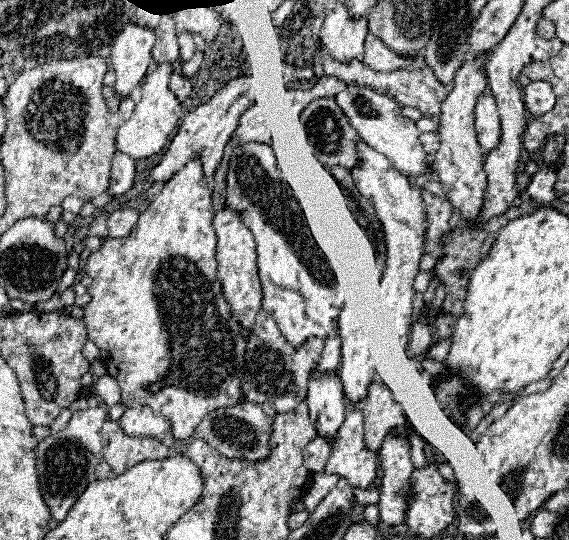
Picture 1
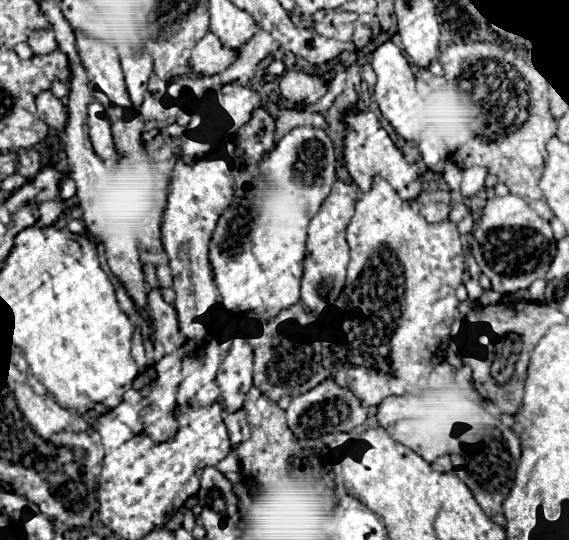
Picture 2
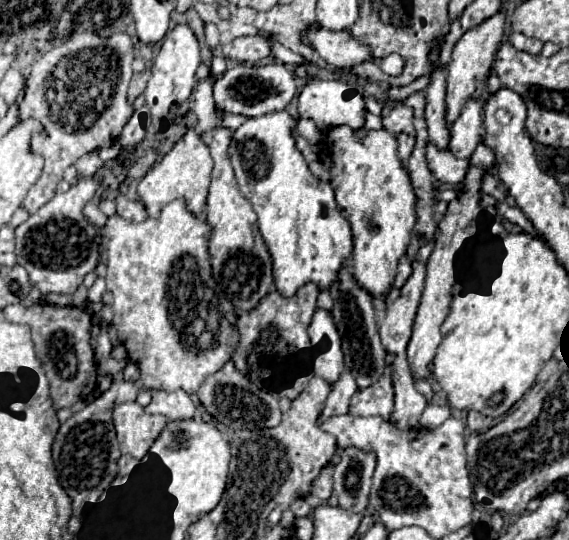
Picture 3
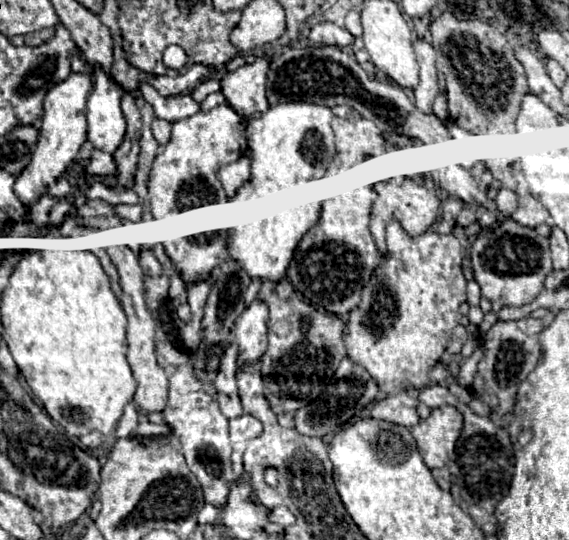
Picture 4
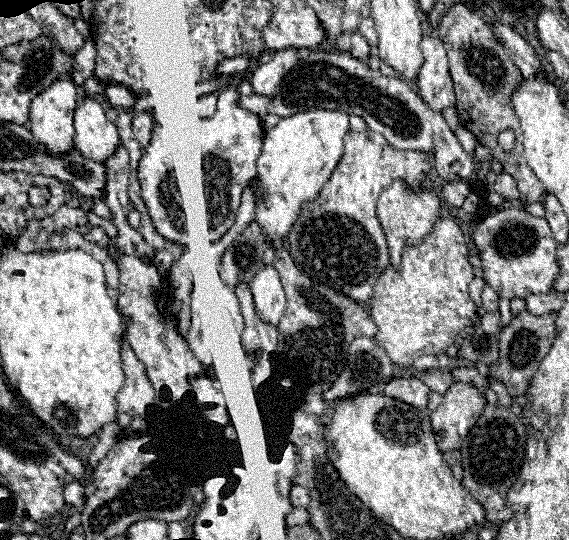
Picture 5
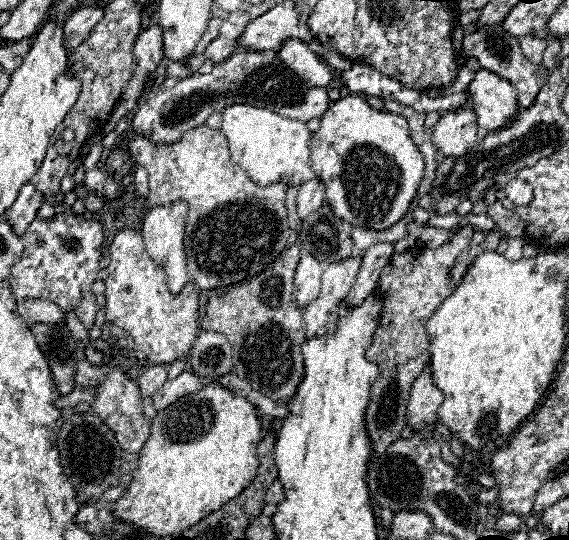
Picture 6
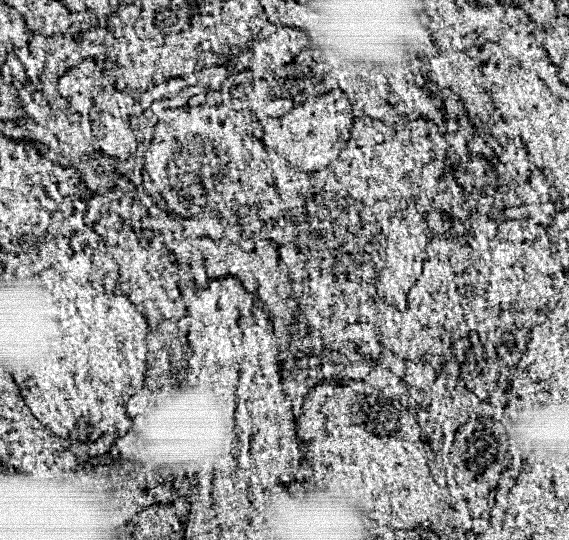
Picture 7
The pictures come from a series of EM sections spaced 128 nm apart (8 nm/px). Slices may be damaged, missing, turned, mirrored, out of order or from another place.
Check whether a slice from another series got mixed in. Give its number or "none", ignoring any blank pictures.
none

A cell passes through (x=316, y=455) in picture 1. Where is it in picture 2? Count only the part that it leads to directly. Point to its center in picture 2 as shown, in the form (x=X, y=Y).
(x=239, y=430)

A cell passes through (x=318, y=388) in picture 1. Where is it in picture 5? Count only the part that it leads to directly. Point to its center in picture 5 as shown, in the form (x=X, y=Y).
(x=267, y=289)

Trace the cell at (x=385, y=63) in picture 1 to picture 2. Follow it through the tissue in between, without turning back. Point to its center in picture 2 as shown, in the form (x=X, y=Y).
(x=209, y=58)

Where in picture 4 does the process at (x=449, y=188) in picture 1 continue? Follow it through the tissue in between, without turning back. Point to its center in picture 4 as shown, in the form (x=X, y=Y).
(x=94, y=38)

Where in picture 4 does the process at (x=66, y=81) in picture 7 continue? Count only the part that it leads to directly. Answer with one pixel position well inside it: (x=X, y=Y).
(x=64, y=129)

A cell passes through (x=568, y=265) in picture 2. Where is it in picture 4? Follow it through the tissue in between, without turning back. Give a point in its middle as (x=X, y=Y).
(x=561, y=252)

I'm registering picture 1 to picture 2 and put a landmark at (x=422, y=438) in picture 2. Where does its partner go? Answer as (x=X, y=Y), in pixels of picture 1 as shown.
(x=128, y=446)

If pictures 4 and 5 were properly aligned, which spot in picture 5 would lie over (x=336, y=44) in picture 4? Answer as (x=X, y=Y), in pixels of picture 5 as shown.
(x=352, y=54)

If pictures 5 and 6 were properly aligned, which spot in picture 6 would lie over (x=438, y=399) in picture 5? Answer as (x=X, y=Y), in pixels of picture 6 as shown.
(x=145, y=402)

